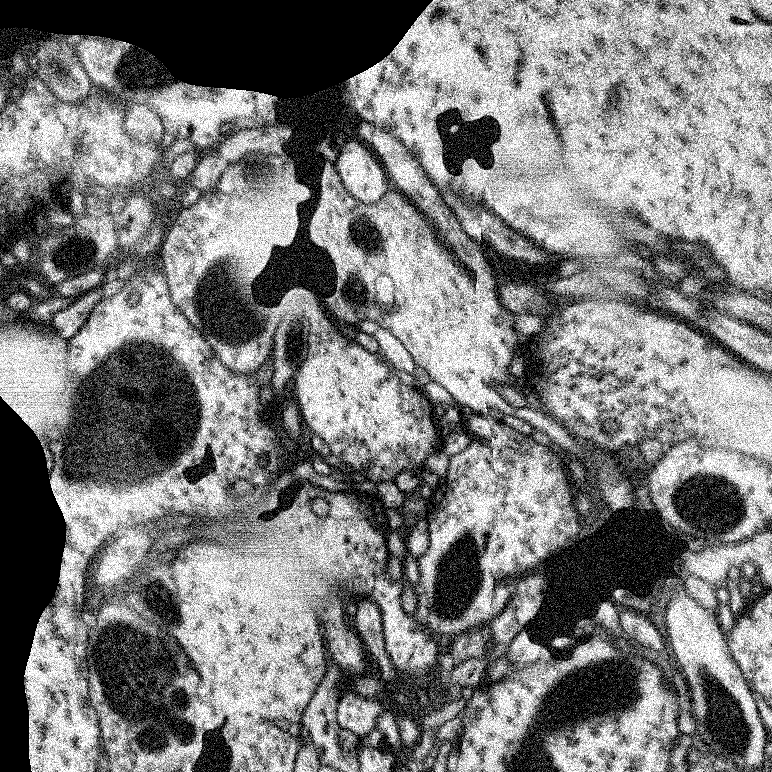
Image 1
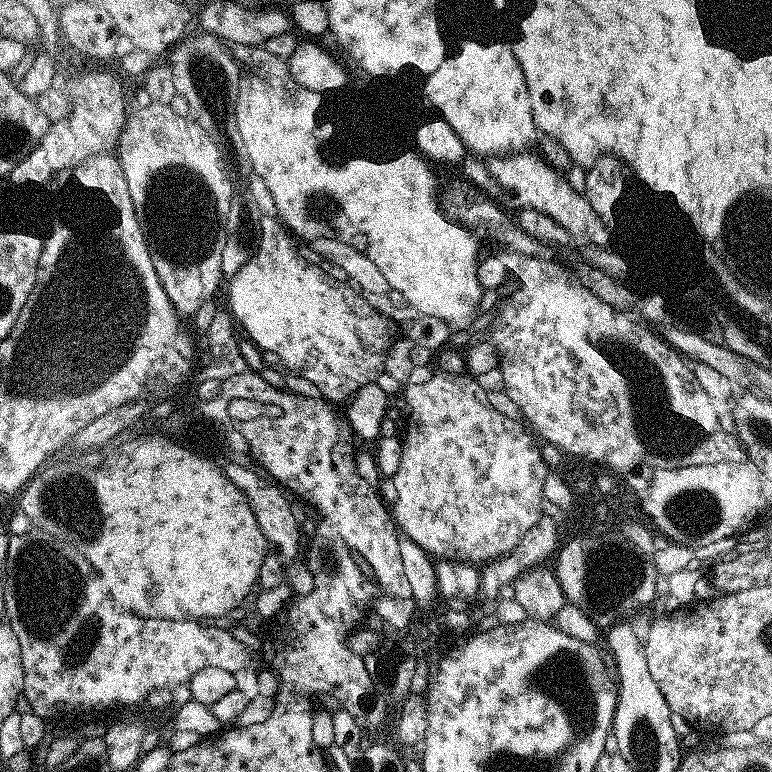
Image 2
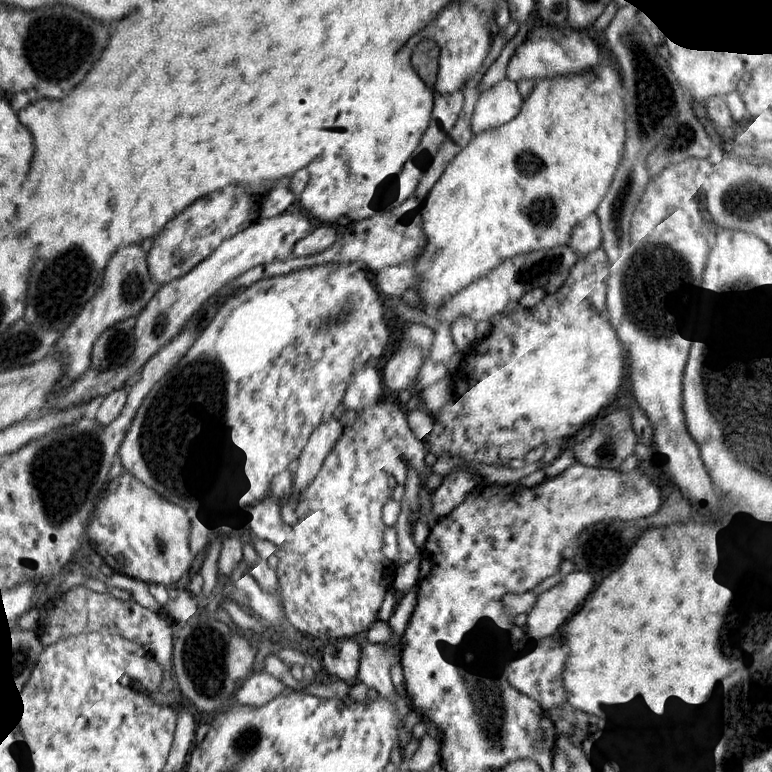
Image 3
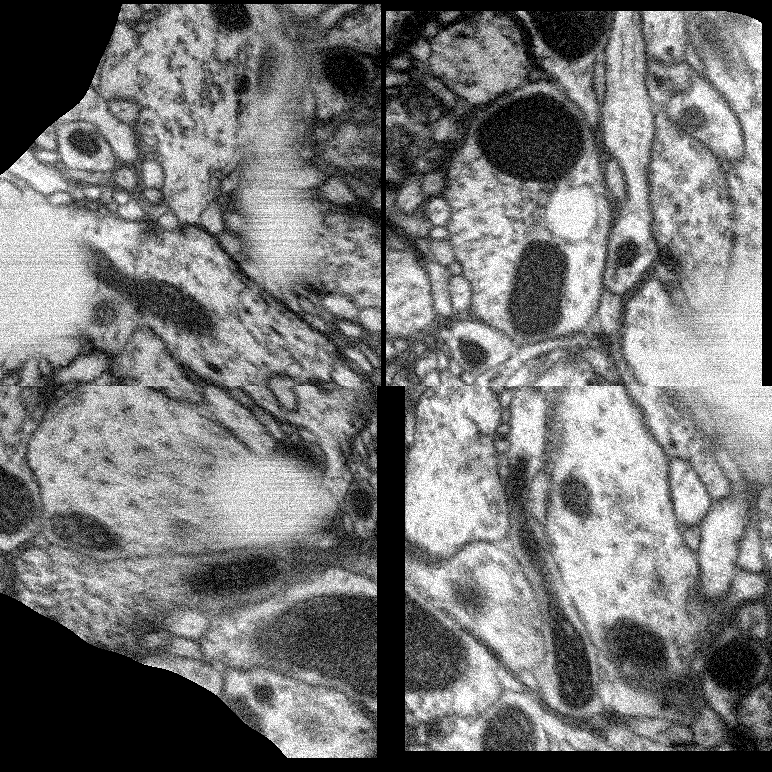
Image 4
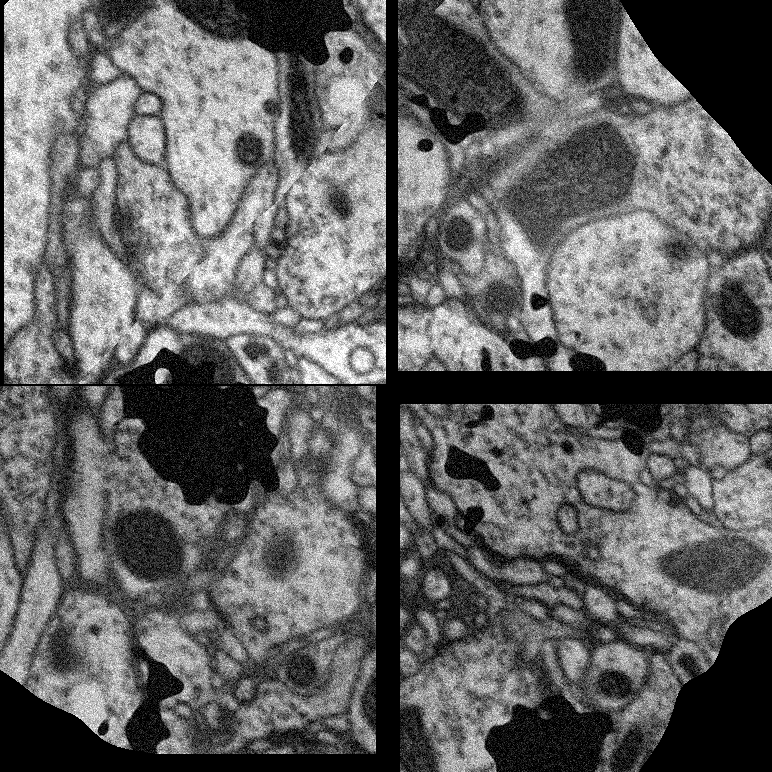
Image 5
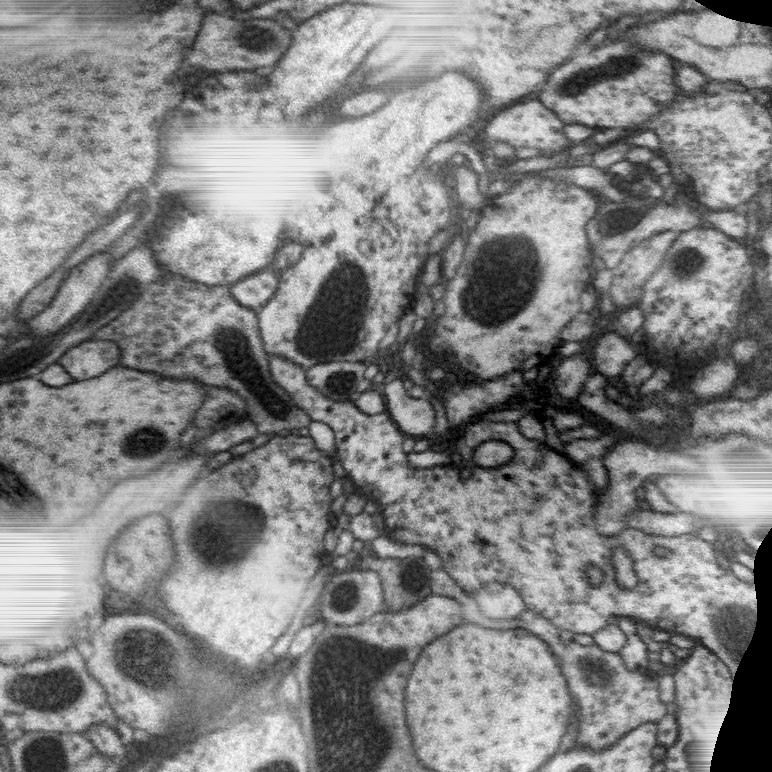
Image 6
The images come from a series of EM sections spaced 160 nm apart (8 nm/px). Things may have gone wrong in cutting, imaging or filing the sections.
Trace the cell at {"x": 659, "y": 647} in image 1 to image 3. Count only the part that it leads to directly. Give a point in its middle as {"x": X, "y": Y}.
{"x": 261, "y": 688}

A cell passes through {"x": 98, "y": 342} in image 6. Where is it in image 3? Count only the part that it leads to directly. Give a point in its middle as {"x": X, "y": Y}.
{"x": 496, "y": 106}

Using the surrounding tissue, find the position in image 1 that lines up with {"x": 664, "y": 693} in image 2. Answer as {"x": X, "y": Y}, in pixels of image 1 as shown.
{"x": 741, "y": 697}

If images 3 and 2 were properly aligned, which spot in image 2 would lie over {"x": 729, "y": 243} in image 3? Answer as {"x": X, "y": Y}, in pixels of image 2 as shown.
{"x": 108, "y": 163}

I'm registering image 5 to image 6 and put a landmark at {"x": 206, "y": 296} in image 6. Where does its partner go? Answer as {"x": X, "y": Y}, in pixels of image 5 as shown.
{"x": 139, "y": 265}

